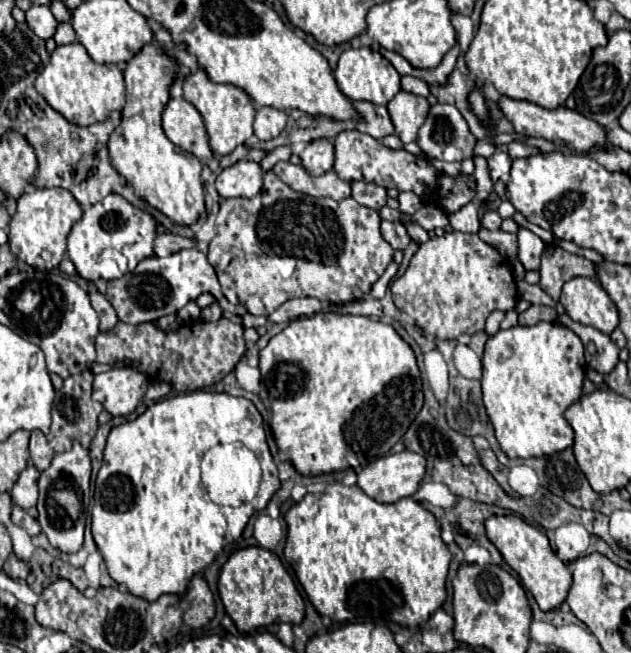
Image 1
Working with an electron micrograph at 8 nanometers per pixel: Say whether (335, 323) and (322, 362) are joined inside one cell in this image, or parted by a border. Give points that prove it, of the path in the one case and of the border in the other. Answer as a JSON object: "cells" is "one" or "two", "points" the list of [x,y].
{"cells":"one","points":[[319,357]]}

